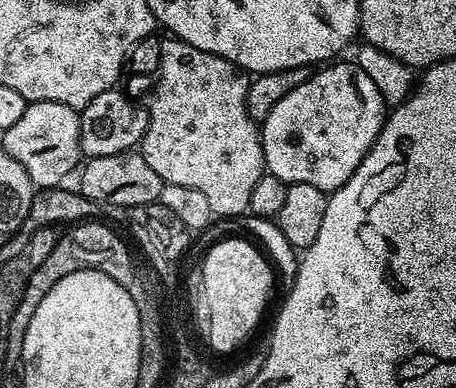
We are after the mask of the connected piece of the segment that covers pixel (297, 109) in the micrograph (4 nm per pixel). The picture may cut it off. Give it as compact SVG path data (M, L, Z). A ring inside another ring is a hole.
M343 61L320 66L316 75L315 72L308 74L307 79L297 85L297 89L289 89L289 93L285 93L285 97L281 97L281 101L277 101L273 109L269 109L269 117L262 119L266 174L277 177L288 185L317 185L317 189L330 193L347 184L357 165L361 165L361 161L377 141L385 118L385 104L381 93L377 93L377 85L373 85L373 80L365 74L365 69L359 67L358 62L339 62Z

